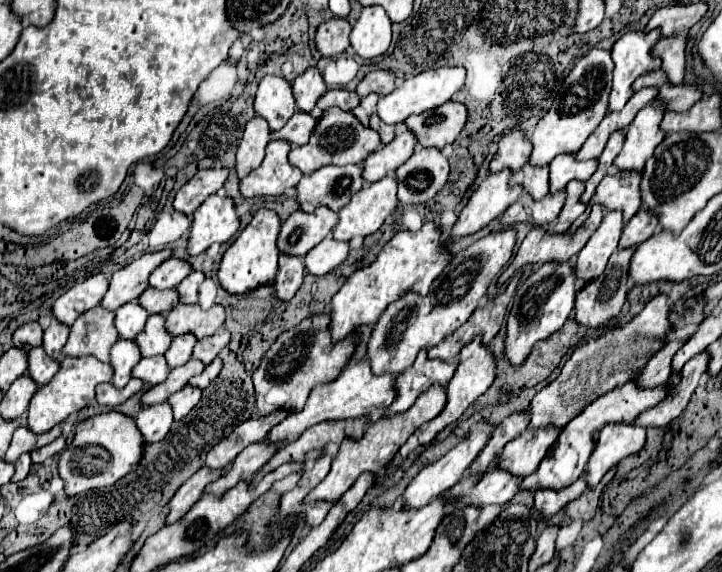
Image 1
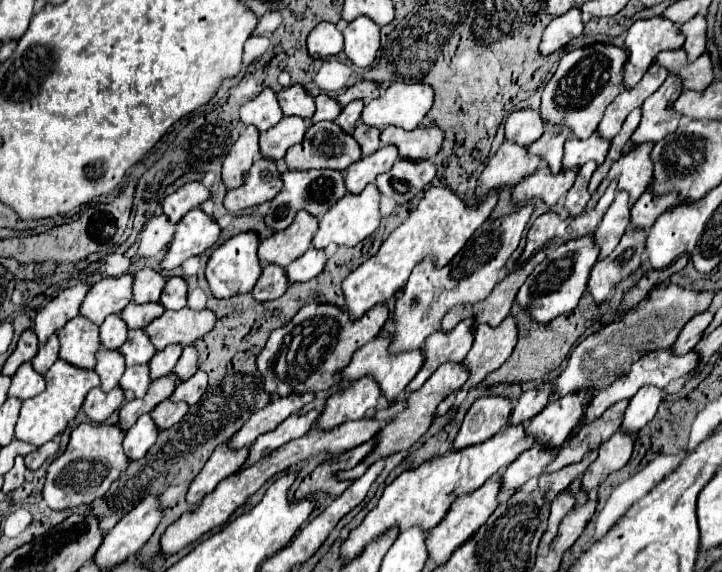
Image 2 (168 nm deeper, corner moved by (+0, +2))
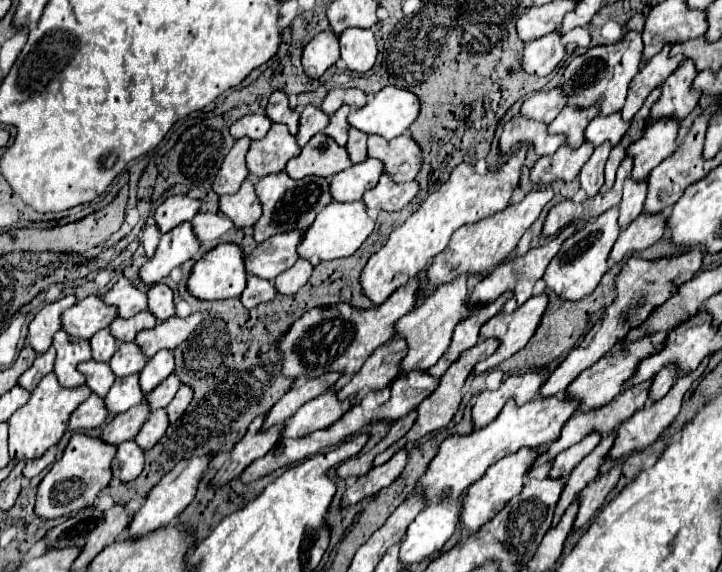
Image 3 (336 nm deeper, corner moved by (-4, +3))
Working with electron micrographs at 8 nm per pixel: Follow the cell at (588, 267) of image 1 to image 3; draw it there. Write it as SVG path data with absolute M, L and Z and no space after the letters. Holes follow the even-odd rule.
M630 177L624 181L624 195L622 195L620 219L618 219L622 229L626 229L626 225L642 213L644 199L646 199L646 189L648 189L646 179L642 183L634 183L634 179L630 179Z

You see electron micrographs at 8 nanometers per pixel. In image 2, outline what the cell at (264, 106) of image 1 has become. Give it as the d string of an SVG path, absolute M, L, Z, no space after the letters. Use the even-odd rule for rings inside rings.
M264 88L254 100L242 106L240 118L244 124L254 124L258 130L268 130L276 126L284 118L276 92L272 88Z

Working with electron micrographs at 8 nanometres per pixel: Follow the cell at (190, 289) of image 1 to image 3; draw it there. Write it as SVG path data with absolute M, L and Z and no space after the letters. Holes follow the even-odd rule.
M154 285L148 289L148 307L146 307L156 321L166 321L174 315L174 303L172 303L172 289L166 285Z

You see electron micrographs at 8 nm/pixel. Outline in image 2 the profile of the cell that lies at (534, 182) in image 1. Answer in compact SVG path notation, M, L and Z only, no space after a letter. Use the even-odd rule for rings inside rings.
M548 126L542 138L538 138L528 150L532 156L540 156L544 164L550 168L550 172L560 172L562 168L562 146L568 138L566 128L552 128Z

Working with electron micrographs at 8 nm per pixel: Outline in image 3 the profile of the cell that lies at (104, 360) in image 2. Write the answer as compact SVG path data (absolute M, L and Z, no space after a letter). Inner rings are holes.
M86 361L78 365L78 371L82 371L82 375L86 377L86 385L98 395L98 397L106 397L106 393L110 391L112 383L114 383L114 373L110 371L108 363L96 363L96 361Z

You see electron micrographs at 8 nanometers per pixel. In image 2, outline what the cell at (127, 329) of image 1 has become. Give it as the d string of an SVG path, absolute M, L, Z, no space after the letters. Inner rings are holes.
M110 314L100 326L100 340L104 348L110 350L120 348L126 342L126 336L128 336L128 328L126 324L122 324L120 314Z

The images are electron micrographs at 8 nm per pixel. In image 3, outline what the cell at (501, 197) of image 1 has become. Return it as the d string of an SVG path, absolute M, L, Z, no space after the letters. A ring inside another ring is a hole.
M516 115L504 125L504 133L500 137L500 149L508 153L516 145L528 141L540 157L552 155L560 145L564 145L564 139L562 135L550 135L546 127L548 125L542 121L532 121L526 119L524 115Z

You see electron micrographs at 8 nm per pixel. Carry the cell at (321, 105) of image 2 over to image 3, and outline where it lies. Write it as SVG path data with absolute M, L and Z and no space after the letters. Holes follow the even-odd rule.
M308 105L302 113L300 113L300 125L298 125L298 147L306 145L310 137L314 137L316 133L320 133L328 123L328 115L322 113L318 107Z

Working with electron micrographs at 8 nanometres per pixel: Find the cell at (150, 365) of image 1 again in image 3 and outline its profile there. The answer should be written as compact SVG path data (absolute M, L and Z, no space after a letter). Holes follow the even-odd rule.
M128 375L114 381L108 395L104 397L104 403L110 415L120 415L130 407L138 405L142 399L144 399L144 393L140 391L138 375Z

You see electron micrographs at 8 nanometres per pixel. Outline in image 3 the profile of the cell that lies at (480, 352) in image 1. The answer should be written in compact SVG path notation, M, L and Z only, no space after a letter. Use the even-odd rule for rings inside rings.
M540 293L540 295L530 297L516 311L512 311L512 313L500 311L496 317L486 321L480 329L480 339L498 337L498 339L502 339L502 345L496 349L494 355L480 361L474 367L472 375L480 375L486 369L496 367L498 363L510 359L516 351L520 351L534 335L534 329L538 329L538 323L542 319L546 307L548 307L548 295Z

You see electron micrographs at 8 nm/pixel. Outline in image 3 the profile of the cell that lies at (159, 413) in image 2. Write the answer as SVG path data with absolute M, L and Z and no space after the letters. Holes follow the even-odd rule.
M166 409L152 411L134 441L138 443L138 447L142 447L142 451L148 451L148 449L152 449L152 447L160 441L160 437L166 433L166 427L168 427Z

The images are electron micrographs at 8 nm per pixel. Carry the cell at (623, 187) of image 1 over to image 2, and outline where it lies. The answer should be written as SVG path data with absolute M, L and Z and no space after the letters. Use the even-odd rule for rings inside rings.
M638 144L638 148L632 146L628 154L620 156L612 164L612 168L599 185L596 195L587 203L585 210L590 210L595 206L612 180L618 180L618 190L624 190L630 194L630 206L634 206L652 180L650 150L652 150L652 144Z

